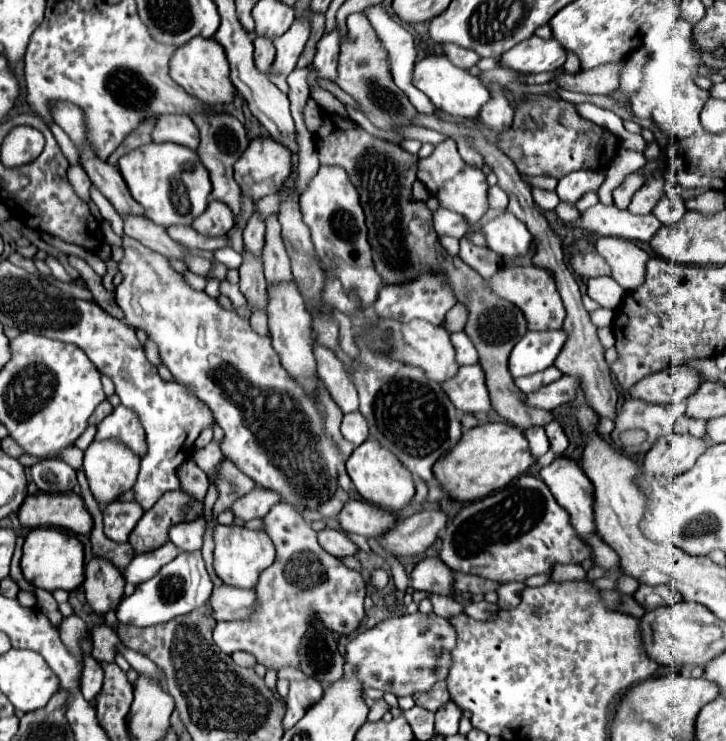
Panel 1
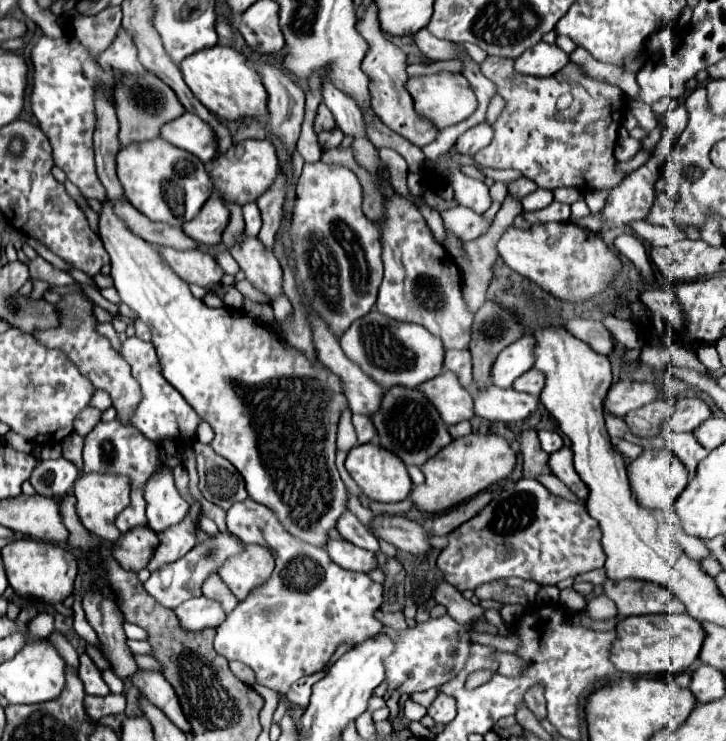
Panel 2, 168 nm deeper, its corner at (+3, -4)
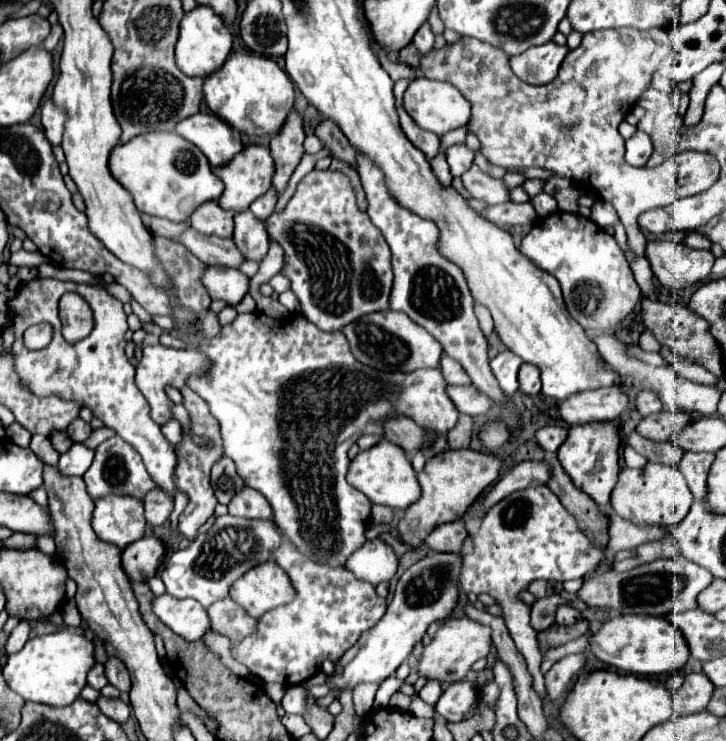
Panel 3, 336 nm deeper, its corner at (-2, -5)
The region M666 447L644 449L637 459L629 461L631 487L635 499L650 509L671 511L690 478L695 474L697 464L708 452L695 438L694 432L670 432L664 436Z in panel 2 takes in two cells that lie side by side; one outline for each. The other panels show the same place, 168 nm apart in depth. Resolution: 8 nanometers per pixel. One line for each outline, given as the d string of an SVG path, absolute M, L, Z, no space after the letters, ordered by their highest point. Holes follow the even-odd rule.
M670 432L664 436L666 447L675 454L687 467L689 478L695 474L697 464L708 452L695 438L694 432Z
M667 447L644 449L637 459L629 461L628 470L635 499L643 506L661 511L672 510L690 480L687 467Z

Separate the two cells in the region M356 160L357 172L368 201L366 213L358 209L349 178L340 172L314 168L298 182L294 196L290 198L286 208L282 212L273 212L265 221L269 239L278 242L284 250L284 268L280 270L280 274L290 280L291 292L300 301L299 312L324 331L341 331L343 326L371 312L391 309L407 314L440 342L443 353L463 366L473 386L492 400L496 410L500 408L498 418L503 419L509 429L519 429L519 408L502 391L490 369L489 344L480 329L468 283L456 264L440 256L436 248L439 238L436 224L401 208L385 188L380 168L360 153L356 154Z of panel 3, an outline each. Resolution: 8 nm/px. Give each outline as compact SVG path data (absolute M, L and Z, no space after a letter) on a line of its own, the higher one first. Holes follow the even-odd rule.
M360 153L356 154L356 160L357 172L368 201L366 213L372 224L384 235L390 247L393 272L390 309L407 314L413 322L425 328L431 336L436 338L442 346L443 353L463 366L473 386L492 400L496 410L500 408L498 418L503 419L509 429L519 429L521 427L519 408L502 391L490 369L489 344L480 329L468 283L456 264L440 256L436 248L436 241L439 238L436 224L432 220L426 220L414 212L401 208L385 188L384 176L380 168L374 166Z
M329 169L326 170L312 170L309 174L306 174L298 186L294 196L290 198L290 202L286 204L286 208L282 212L273 212L268 216L265 221L265 226L269 235L269 239L275 240L280 244L282 250L284 250L284 268L280 270L280 274L284 274L288 280L290 280L291 292L298 297L300 301L300 310L303 316L312 324L315 324L317 328L321 328L324 331L341 331L343 326L350 324L360 316L370 314L371 312L386 311L390 309L390 293L393 285L393 272L391 270L391 253L388 243L384 235L380 233L378 227L372 224L370 217L367 213L362 212L358 209L355 192L350 185L350 179L343 176L340 172L335 172Z

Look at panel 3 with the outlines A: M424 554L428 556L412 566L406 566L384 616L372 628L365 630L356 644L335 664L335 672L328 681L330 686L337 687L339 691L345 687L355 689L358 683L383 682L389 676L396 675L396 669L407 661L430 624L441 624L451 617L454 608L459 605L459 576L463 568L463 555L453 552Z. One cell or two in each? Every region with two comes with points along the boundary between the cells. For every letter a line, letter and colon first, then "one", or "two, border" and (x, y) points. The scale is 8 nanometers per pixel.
A: one

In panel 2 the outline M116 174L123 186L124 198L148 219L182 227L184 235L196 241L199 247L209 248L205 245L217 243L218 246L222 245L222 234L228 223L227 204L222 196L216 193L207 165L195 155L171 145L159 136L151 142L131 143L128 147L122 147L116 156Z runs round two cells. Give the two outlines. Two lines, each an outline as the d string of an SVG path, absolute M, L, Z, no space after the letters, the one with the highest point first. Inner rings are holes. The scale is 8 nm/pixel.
M157 137L151 142L131 143L116 156L116 174L124 190L124 198L148 219L182 227L193 219L215 188L207 165L195 155Z
M218 193L207 199L201 211L193 219L183 223L184 235L196 241L199 247L222 245L222 234L228 223L228 209L225 200Z

